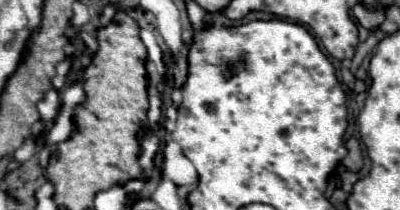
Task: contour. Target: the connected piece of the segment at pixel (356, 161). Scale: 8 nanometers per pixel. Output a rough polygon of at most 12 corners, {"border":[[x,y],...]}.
{"border":[[355,138],[347,140],[343,164],[351,172],[361,170],[363,150]]}

